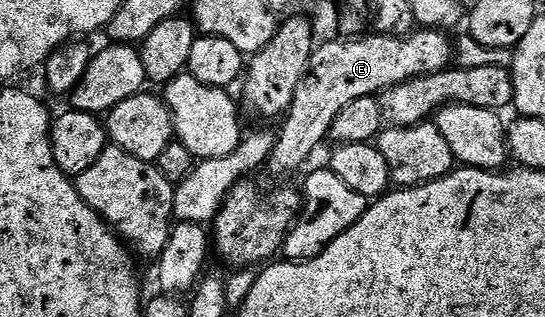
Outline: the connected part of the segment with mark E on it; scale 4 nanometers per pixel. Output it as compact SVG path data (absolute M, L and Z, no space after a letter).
M417 29L403 37L368 34L336 37L333 43L321 42L313 51L302 85L298 85L292 108L283 120L284 128L279 128L267 170L276 175L298 170L319 149L320 142L331 136L334 120L350 101L358 101L358 97L376 97L411 79L447 71L454 59L453 40L448 40L440 29Z

